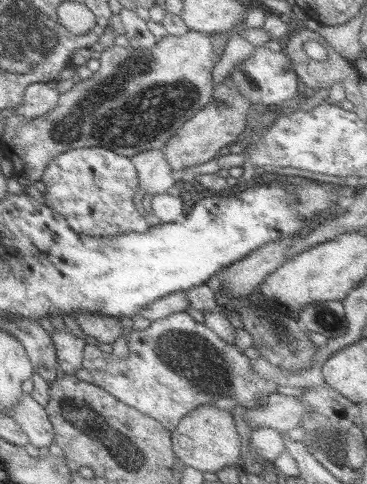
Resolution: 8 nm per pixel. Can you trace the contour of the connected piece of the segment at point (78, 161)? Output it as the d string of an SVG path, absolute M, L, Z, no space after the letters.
M82 148L62 152L44 170L39 180L41 193L48 205L57 212L71 230L89 238L126 233L142 233L151 222L136 211L132 198L138 180L128 157L118 156L104 148Z

